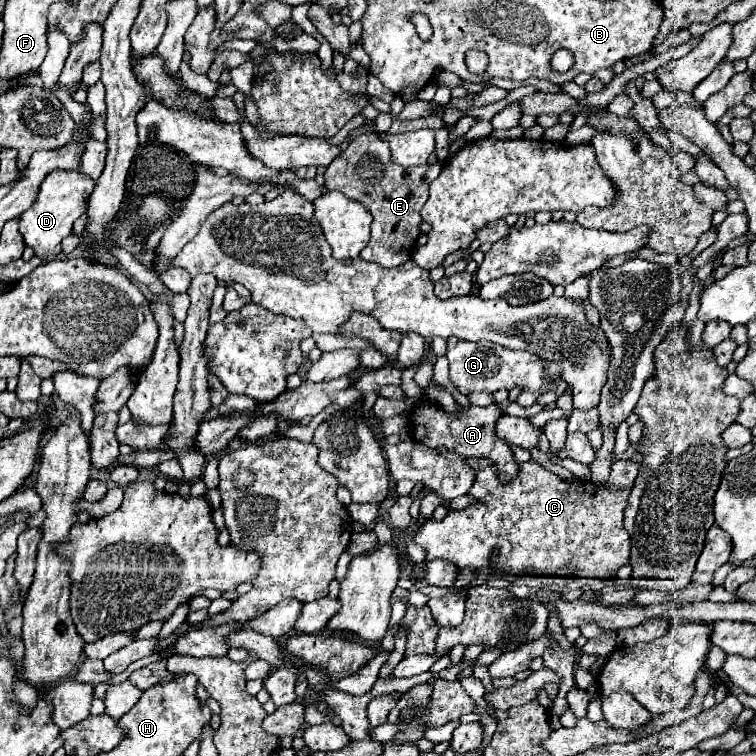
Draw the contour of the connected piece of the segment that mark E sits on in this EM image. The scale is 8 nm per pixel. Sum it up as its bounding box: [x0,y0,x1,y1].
[324,132,442,268]

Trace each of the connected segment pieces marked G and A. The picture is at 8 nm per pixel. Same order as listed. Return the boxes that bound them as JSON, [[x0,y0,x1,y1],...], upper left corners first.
[[448,336,568,394],[410,402,518,480]]

